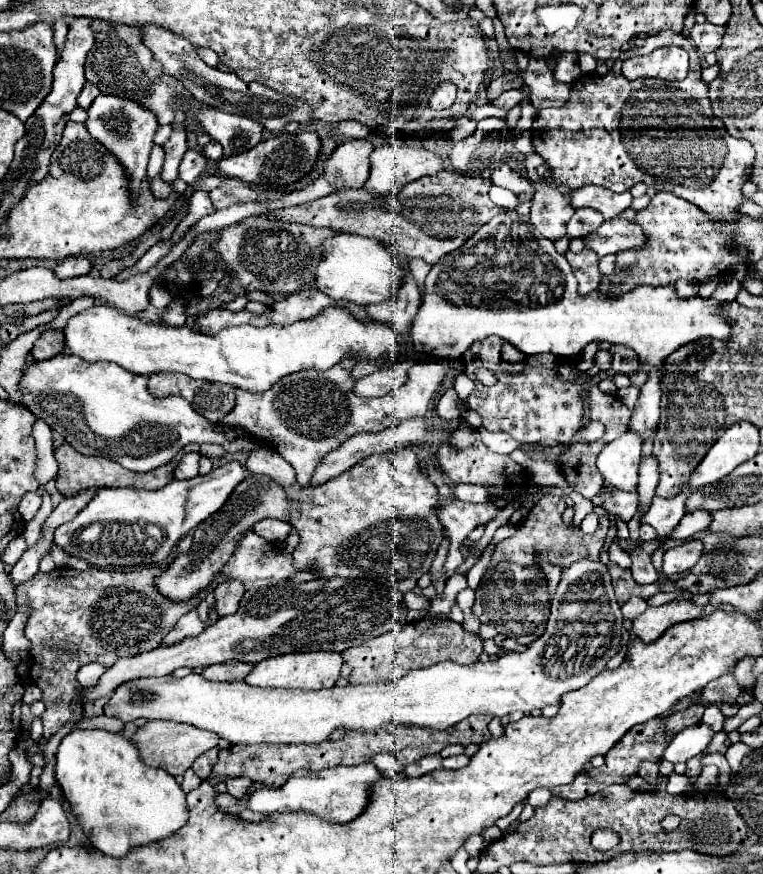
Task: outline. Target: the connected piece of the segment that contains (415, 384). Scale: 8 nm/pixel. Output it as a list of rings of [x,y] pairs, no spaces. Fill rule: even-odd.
[[[345,358],[331,370],[319,374],[315,370],[291,374],[263,394],[251,394],[237,388],[237,404],[221,422],[243,428],[251,432],[257,442],[263,442],[263,446],[277,450],[295,468],[297,482],[307,486],[323,456],[339,448],[353,434],[381,432],[407,418],[423,418],[429,400],[449,372],[449,366],[441,362],[417,362],[409,368],[407,380],[399,390],[393,390],[383,398],[359,398],[353,394],[353,364],[355,358]]]

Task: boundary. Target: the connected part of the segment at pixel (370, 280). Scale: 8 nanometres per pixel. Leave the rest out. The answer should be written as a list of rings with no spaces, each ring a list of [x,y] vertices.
[[[335,234],[321,244],[321,262],[315,270],[315,288],[333,300],[347,300],[359,306],[389,300],[401,272],[395,266],[391,252],[379,242],[353,234]]]

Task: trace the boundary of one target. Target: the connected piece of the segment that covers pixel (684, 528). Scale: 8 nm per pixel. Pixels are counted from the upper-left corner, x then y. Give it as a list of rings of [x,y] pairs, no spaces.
[[[697,510],[697,512],[691,512],[691,514],[685,514],[677,526],[675,532],[671,532],[671,538],[679,538],[679,540],[687,540],[691,538],[695,532],[701,532],[701,530],[707,530],[709,524],[711,524],[711,512],[705,512],[705,510]]]

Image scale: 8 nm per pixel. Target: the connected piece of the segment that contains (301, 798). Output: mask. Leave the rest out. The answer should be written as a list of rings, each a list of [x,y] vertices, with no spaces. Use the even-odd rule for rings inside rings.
[[[373,762],[359,764],[359,766],[335,766],[327,768],[323,772],[311,772],[311,770],[297,770],[285,786],[281,788],[261,788],[249,794],[245,806],[263,812],[263,814],[273,814],[273,812],[307,812],[315,814],[327,822],[333,824],[349,824],[355,820],[359,814],[363,814],[365,806],[369,804],[369,794],[371,786],[381,778],[383,774],[377,770]]]

